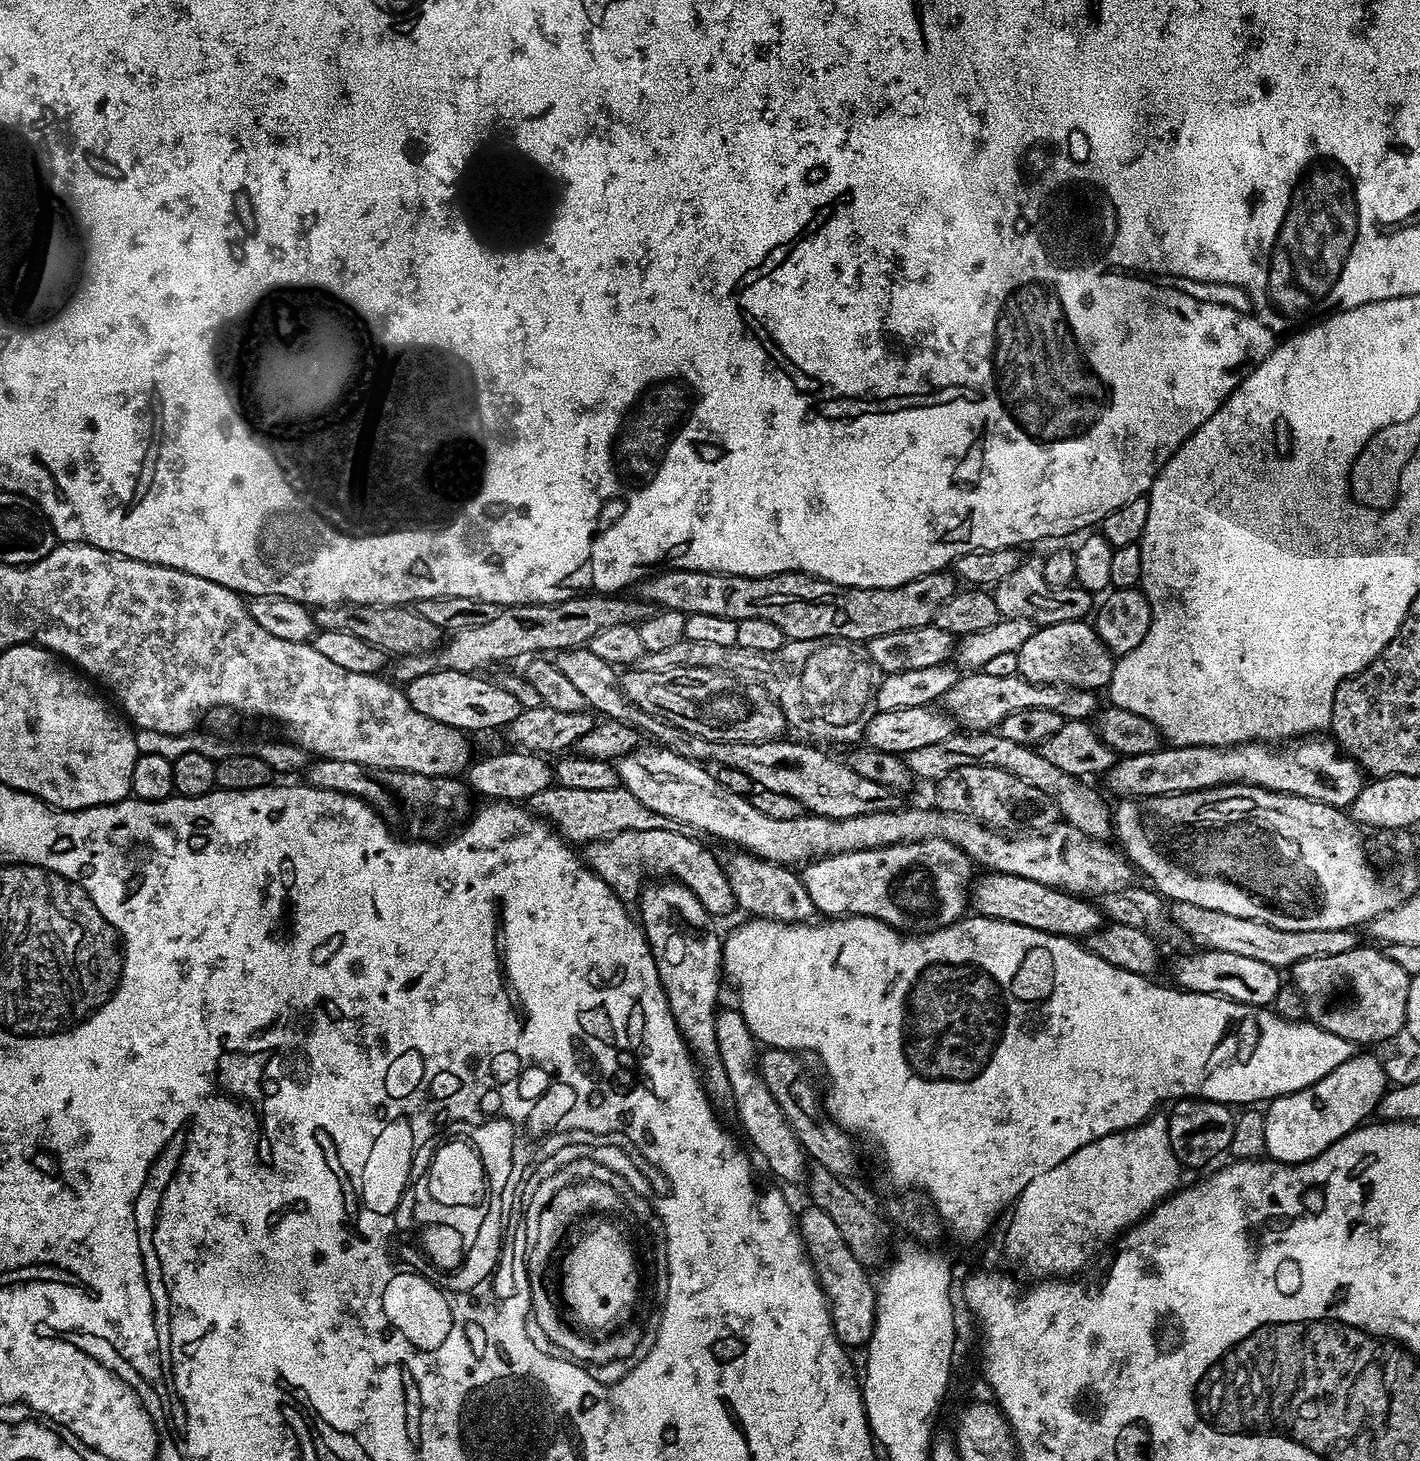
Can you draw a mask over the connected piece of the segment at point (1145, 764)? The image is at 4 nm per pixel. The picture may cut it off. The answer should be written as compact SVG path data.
M1313 734L1279 746L1268 742L1233 744L1231 748L1161 746L1150 754L1120 756L1106 773L1106 781L1116 798L1176 796L1179 792L1203 792L1225 784L1253 784L1256 788L1294 794L1344 810L1358 798L1366 776L1360 765L1340 751L1335 739L1324 738Z

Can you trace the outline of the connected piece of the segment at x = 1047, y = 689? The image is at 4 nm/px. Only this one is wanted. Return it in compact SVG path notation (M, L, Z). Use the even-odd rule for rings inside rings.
M972 670L961 675L954 686L950 686L942 699L942 708L961 729L986 732L999 729L1002 718L1006 718L1006 714L1014 714L1014 710L1054 710L1065 720L1088 720L1097 715L1096 696L1097 693L1090 688L1035 684L1019 674L1003 677L989 675L982 670Z

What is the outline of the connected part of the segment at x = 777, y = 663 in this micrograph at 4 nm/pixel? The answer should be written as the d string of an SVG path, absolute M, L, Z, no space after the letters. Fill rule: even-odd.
M839 636L788 640L778 650L769 652L751 652L737 648L735 644L710 646L706 642L683 639L666 650L645 652L639 657L638 667L651 672L713 668L729 674L747 674L776 699L785 721L805 732L808 735L805 737L816 742L829 740L832 744L848 745L863 737L870 718L877 712L876 686L882 679L867 647L854 640L842 640Z

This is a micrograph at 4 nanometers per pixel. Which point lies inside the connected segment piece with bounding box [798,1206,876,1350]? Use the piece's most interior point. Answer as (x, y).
(851, 1294)

